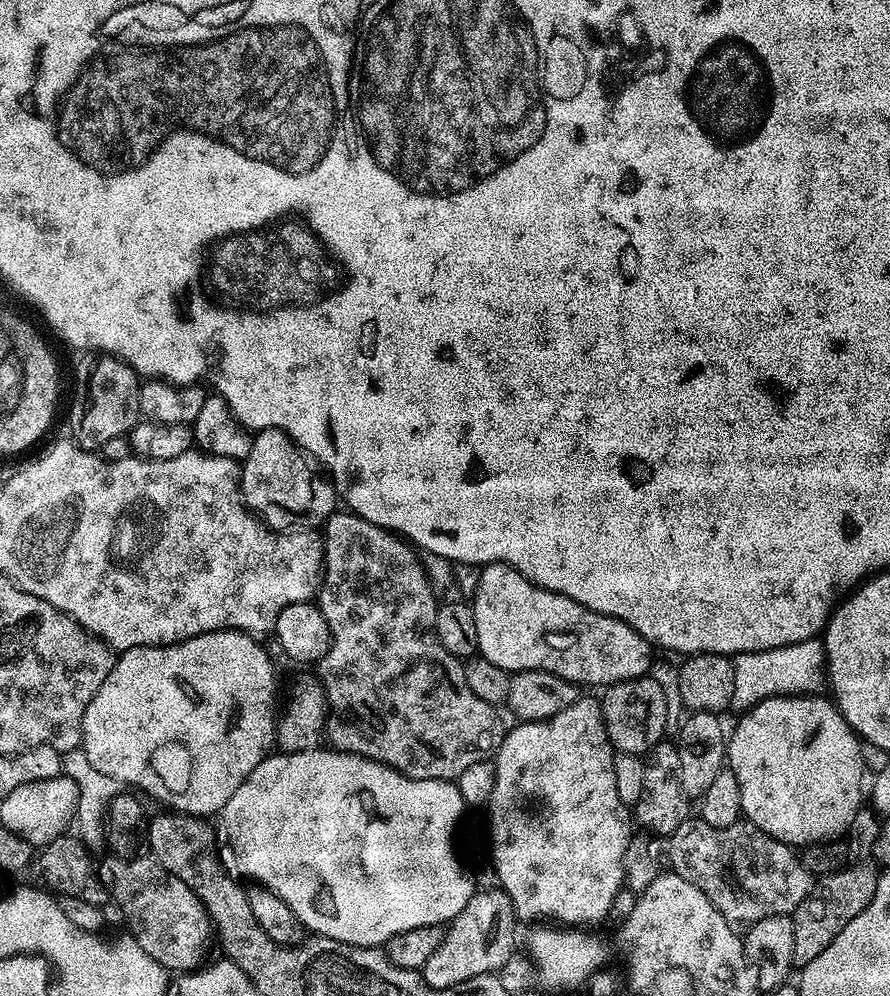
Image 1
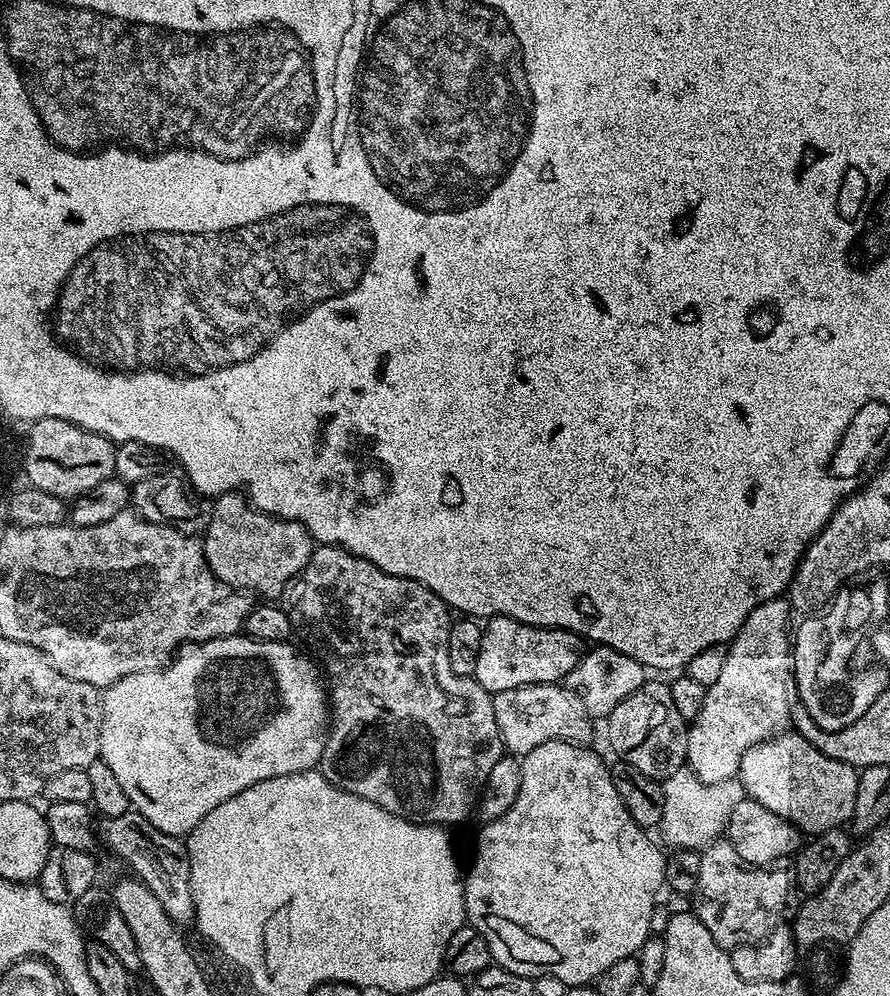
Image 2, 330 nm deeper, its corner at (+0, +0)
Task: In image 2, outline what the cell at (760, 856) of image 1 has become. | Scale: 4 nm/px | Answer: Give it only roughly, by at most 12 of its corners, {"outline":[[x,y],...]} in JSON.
{"outline":[[727,838],[694,868],[694,914],[718,946],[761,940],[793,907],[784,866]]}

